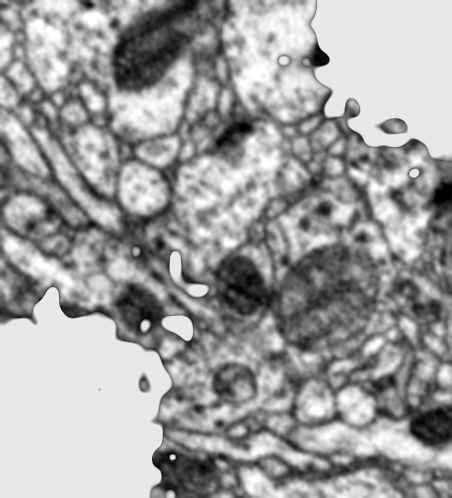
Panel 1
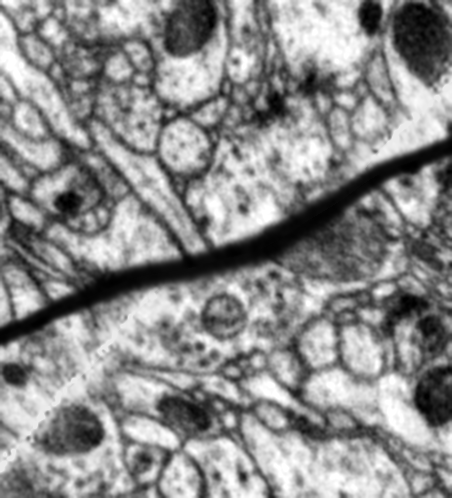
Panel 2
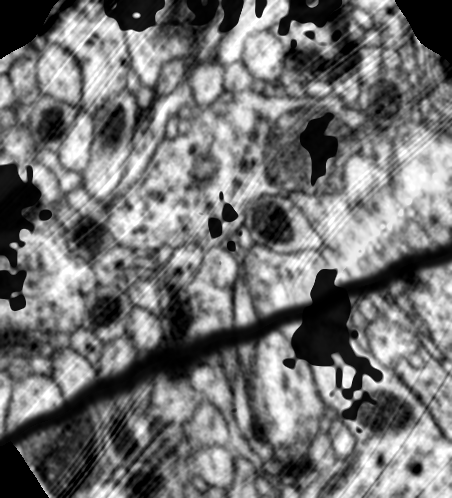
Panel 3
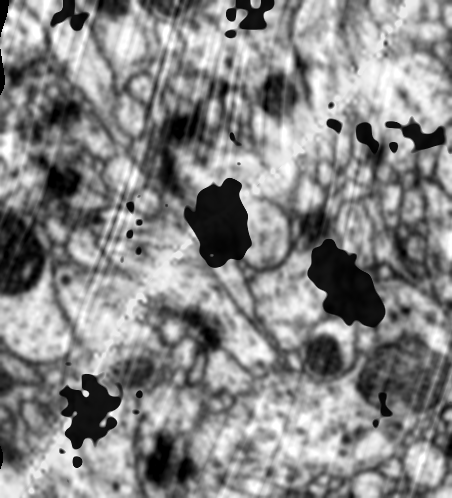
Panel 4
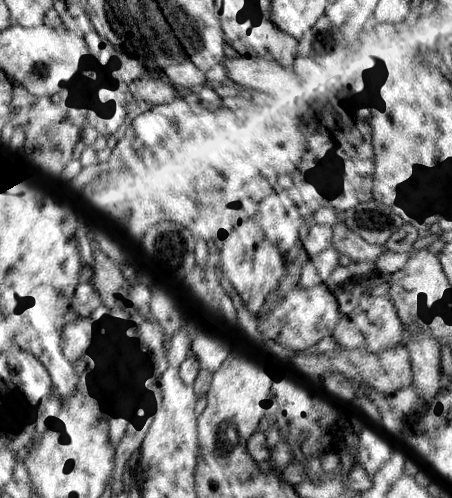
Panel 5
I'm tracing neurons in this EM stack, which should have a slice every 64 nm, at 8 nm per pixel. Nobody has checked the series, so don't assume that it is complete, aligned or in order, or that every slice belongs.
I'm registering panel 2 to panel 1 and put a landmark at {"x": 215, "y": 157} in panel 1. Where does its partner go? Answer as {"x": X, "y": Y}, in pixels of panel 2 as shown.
{"x": 254, "y": 123}

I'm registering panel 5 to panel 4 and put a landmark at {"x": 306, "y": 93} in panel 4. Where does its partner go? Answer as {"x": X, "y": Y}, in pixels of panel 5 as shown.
{"x": 191, "y": 445}

